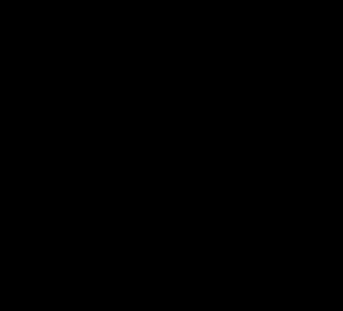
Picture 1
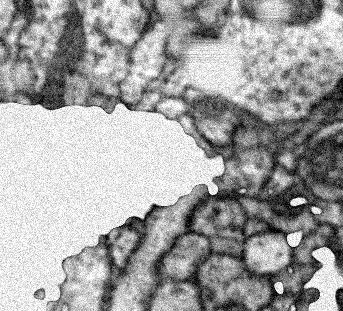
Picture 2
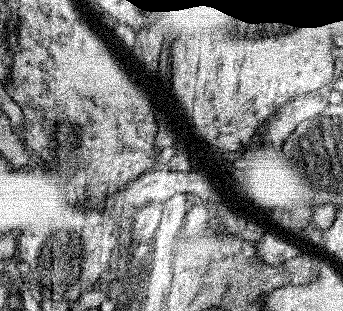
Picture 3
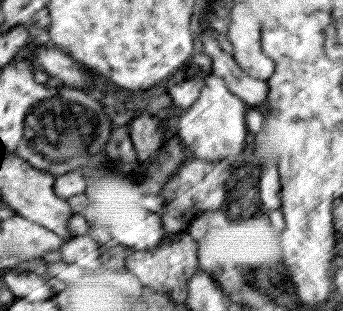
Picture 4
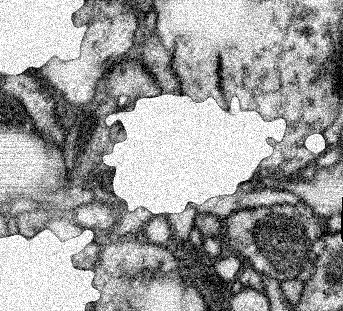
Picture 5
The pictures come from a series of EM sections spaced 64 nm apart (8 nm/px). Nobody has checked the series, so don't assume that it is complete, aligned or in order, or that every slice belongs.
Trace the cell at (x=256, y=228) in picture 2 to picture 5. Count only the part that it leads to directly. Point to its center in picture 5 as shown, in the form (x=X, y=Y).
(x=94, y=217)

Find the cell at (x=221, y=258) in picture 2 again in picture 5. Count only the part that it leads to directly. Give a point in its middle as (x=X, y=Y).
(x=133, y=279)

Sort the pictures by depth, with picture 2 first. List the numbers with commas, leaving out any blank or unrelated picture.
2, 4, 3, 5

